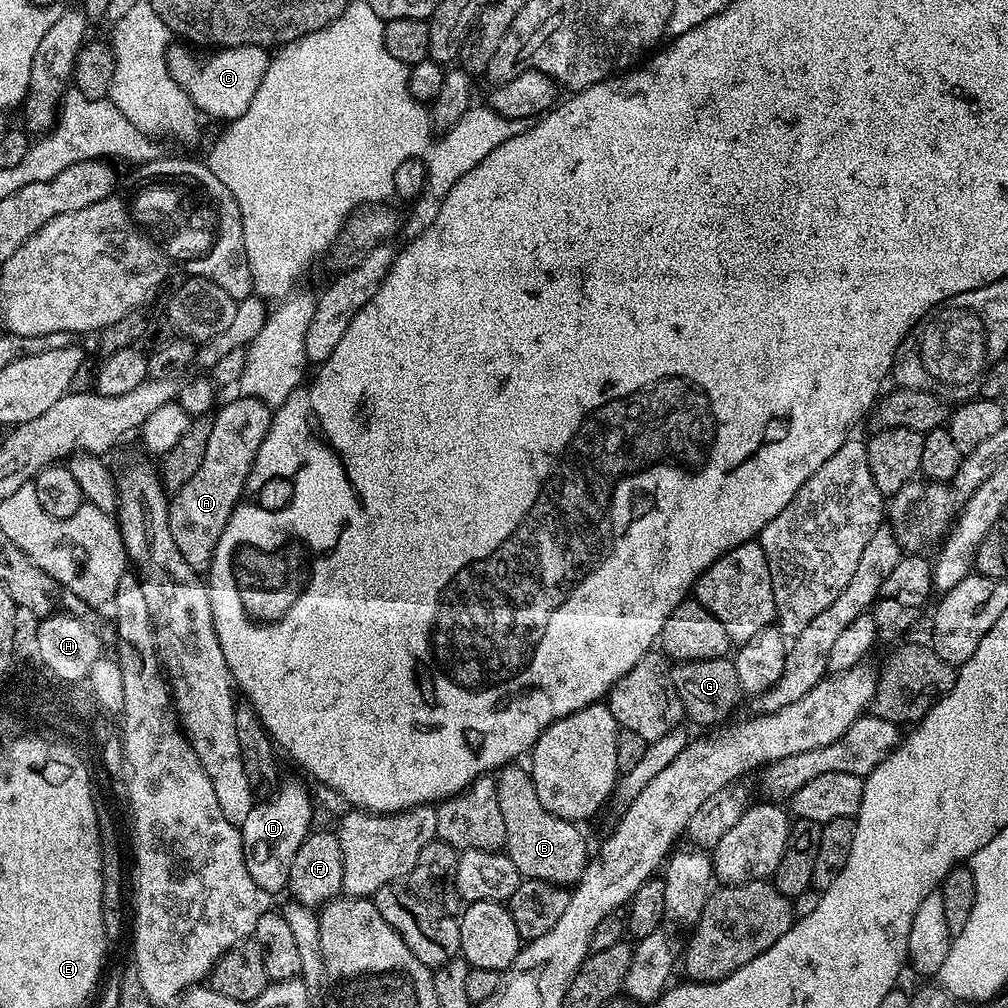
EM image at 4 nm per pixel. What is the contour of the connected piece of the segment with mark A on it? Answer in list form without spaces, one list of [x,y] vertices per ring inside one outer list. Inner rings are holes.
[[[243,394],[237,397],[237,400],[224,405],[221,403],[215,409],[210,442],[206,442],[202,466],[198,466],[194,476],[186,482],[186,486],[182,486],[180,492],[171,497],[168,505],[168,521],[174,546],[178,546],[182,558],[186,558],[186,562],[190,562],[198,574],[207,573],[218,538],[230,514],[241,503],[243,496],[240,495],[245,495],[248,475],[252,472],[258,450],[272,425],[273,409],[258,398]]]

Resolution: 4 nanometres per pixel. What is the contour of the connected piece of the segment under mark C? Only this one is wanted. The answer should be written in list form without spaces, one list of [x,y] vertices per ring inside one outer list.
[[[172,42],[168,45],[166,66],[174,82],[178,82],[178,86],[182,86],[186,94],[190,94],[197,112],[205,117],[213,116],[216,120],[231,122],[246,114],[246,106],[250,106],[258,86],[262,86],[269,59],[269,49],[249,44],[233,48],[197,50],[184,42]]]

